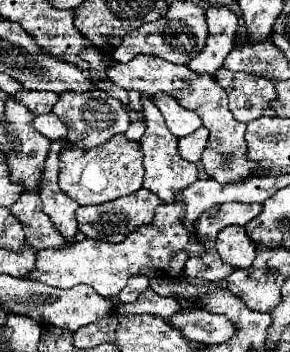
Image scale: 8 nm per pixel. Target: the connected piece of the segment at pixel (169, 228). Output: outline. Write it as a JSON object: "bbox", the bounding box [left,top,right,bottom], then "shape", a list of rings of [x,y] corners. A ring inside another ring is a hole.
{"bbox":[27,203,205,299],"shape":[[[171,203],[171,205],[159,205],[155,209],[155,217],[149,225],[139,227],[137,231],[129,233],[125,237],[125,241],[121,243],[105,243],[105,241],[91,241],[91,239],[83,239],[67,249],[43,249],[37,251],[37,263],[35,263],[35,271],[29,271],[27,277],[59,287],[59,289],[69,289],[73,285],[85,283],[91,285],[101,297],[107,299],[117,299],[119,291],[127,285],[127,281],[131,277],[147,277],[147,279],[155,279],[155,277],[163,277],[163,273],[167,273],[171,261],[175,259],[175,255],[179,251],[185,251],[191,257],[195,255],[203,255],[205,247],[203,241],[197,237],[197,233],[189,233],[189,229],[185,229],[183,217],[185,217],[185,203]]]}

